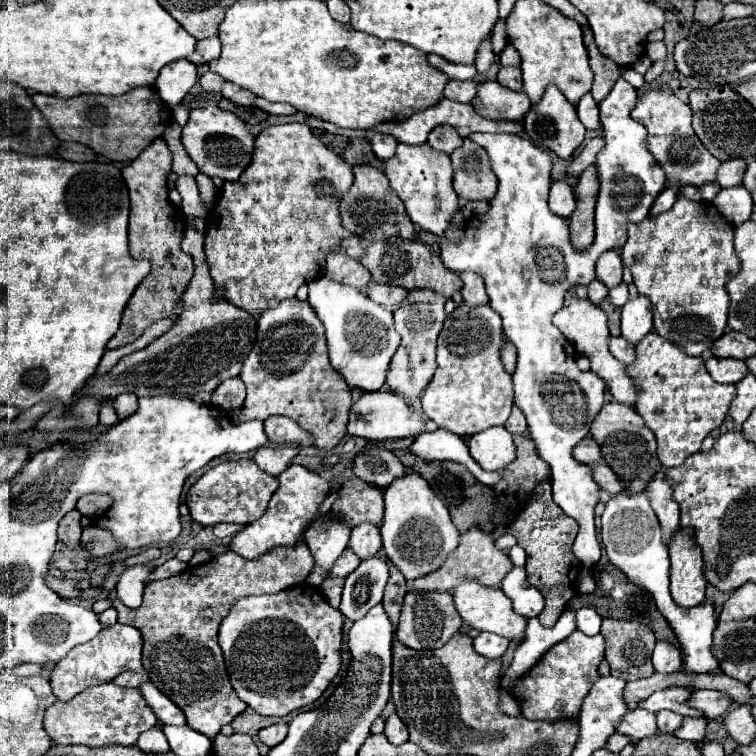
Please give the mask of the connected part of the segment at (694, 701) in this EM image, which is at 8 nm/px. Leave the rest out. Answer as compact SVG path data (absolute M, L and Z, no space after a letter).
M697 689L697 691L693 691L693 697L689 703L695 709L703 711L709 719L715 719L715 717L721 717L727 713L727 709L733 705L733 699L729 695L721 695L721 691Z

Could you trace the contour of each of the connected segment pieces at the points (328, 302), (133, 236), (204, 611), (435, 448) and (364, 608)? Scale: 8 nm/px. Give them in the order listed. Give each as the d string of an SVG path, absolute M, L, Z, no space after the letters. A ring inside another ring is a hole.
M319 277L311 283L313 291L309 289L309 303L325 325L331 365L343 375L349 387L357 387L361 391L379 391L385 383L391 357L399 347L399 335L393 327L393 317L387 317L387 309L379 303L373 303L369 297L363 297L359 289L329 281L327 277ZM351 291L355 291L355 309Z
M171 123L165 129L163 139L157 139L155 143L151 143L131 165L127 165L123 169L123 179L125 179L125 183L129 187L129 195L131 195L129 253L133 257L137 257L137 259L147 259L151 263L151 273L135 289L133 297L129 299L129 303L125 307L119 331L113 335L113 339L110 339L106 346L106 350L119 347L121 349L107 351L103 355L103 359L99 363L99 369L97 369L99 373L107 373L109 367L113 367L123 355L129 355L133 351L139 351L139 349L147 347L151 341L155 341L159 335L163 335L167 331L167 327L171 327L171 323L177 321L177 317L183 313L183 303L177 303L177 301L181 299L181 295L185 293L185 289L187 289L187 285L189 285L189 281L193 277L193 259L191 259L191 255L181 251L181 239L183 239L183 231L185 231L183 211L181 211L181 207L177 207L177 205L173 205L169 201L167 175L171 173L171 153L173 153L173 173L197 177L199 169L191 161L191 157L187 155L185 147L181 143L181 125ZM155 321L159 321L159 323L155 323ZM139 335L143 335L143 337L139 337ZM129 343L131 345L127 345Z
M299 543L295 547L275 547L275 551L267 551L267 555L261 555L259 559L243 559L241 555L233 551L225 551L223 555L215 555L209 563L197 565L197 567L187 567L183 573L169 577L169 579L159 579L159 581L149 581L143 593L143 605L139 609L129 609L125 607L115 591L109 593L109 599L113 607L119 613L119 623L133 625L141 631L143 635L143 667L147 669L153 685L167 695L171 701L175 701L185 717L187 725L209 739L215 739L219 729L225 723L231 723L239 713L245 711L245 703L235 695L225 663L223 663L223 653L217 643L217 629L229 609L235 605L239 597L245 595L265 595L265 593L279 593L287 587L299 585L307 579L307 575L313 569L313 555L307 547L307 543Z
M435 429L435 431L423 431L415 443L411 445L411 453L413 455L419 455L427 461L431 459L439 459L439 461L455 461L455 463L461 463L465 465L471 475L475 475L475 479L479 479L483 485L487 487L495 487L501 479L499 473L493 473L493 471L485 471L479 467L479 463L469 455L469 449L467 449L467 443L447 431L447 429Z
M371 557L363 561L351 575L347 575L339 611L351 621L367 615L371 607L381 603L387 577L387 563L381 557Z

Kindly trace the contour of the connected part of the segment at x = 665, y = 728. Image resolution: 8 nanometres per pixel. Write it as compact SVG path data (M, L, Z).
M659 711L657 713L657 727L661 733L671 733L675 729L679 729L683 717L673 713L673 711Z

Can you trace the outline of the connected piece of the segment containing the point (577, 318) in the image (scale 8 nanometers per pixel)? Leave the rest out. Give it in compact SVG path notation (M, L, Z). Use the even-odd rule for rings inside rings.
M575 297L575 301L571 301L571 305L563 307L563 309L553 317L553 325L559 327L559 331L573 343L573 347L591 361L591 371L593 371L595 375L599 375L599 377L607 383L611 395L613 395L617 401L621 401L621 403L625 403L625 405L631 405L631 407L637 403L637 387L635 387L633 379L627 375L625 363L617 361L617 359L611 355L611 351L609 351L609 343L607 343L607 339L609 339L607 315L601 311L599 305L593 305L589 299L577 299L577 297Z

